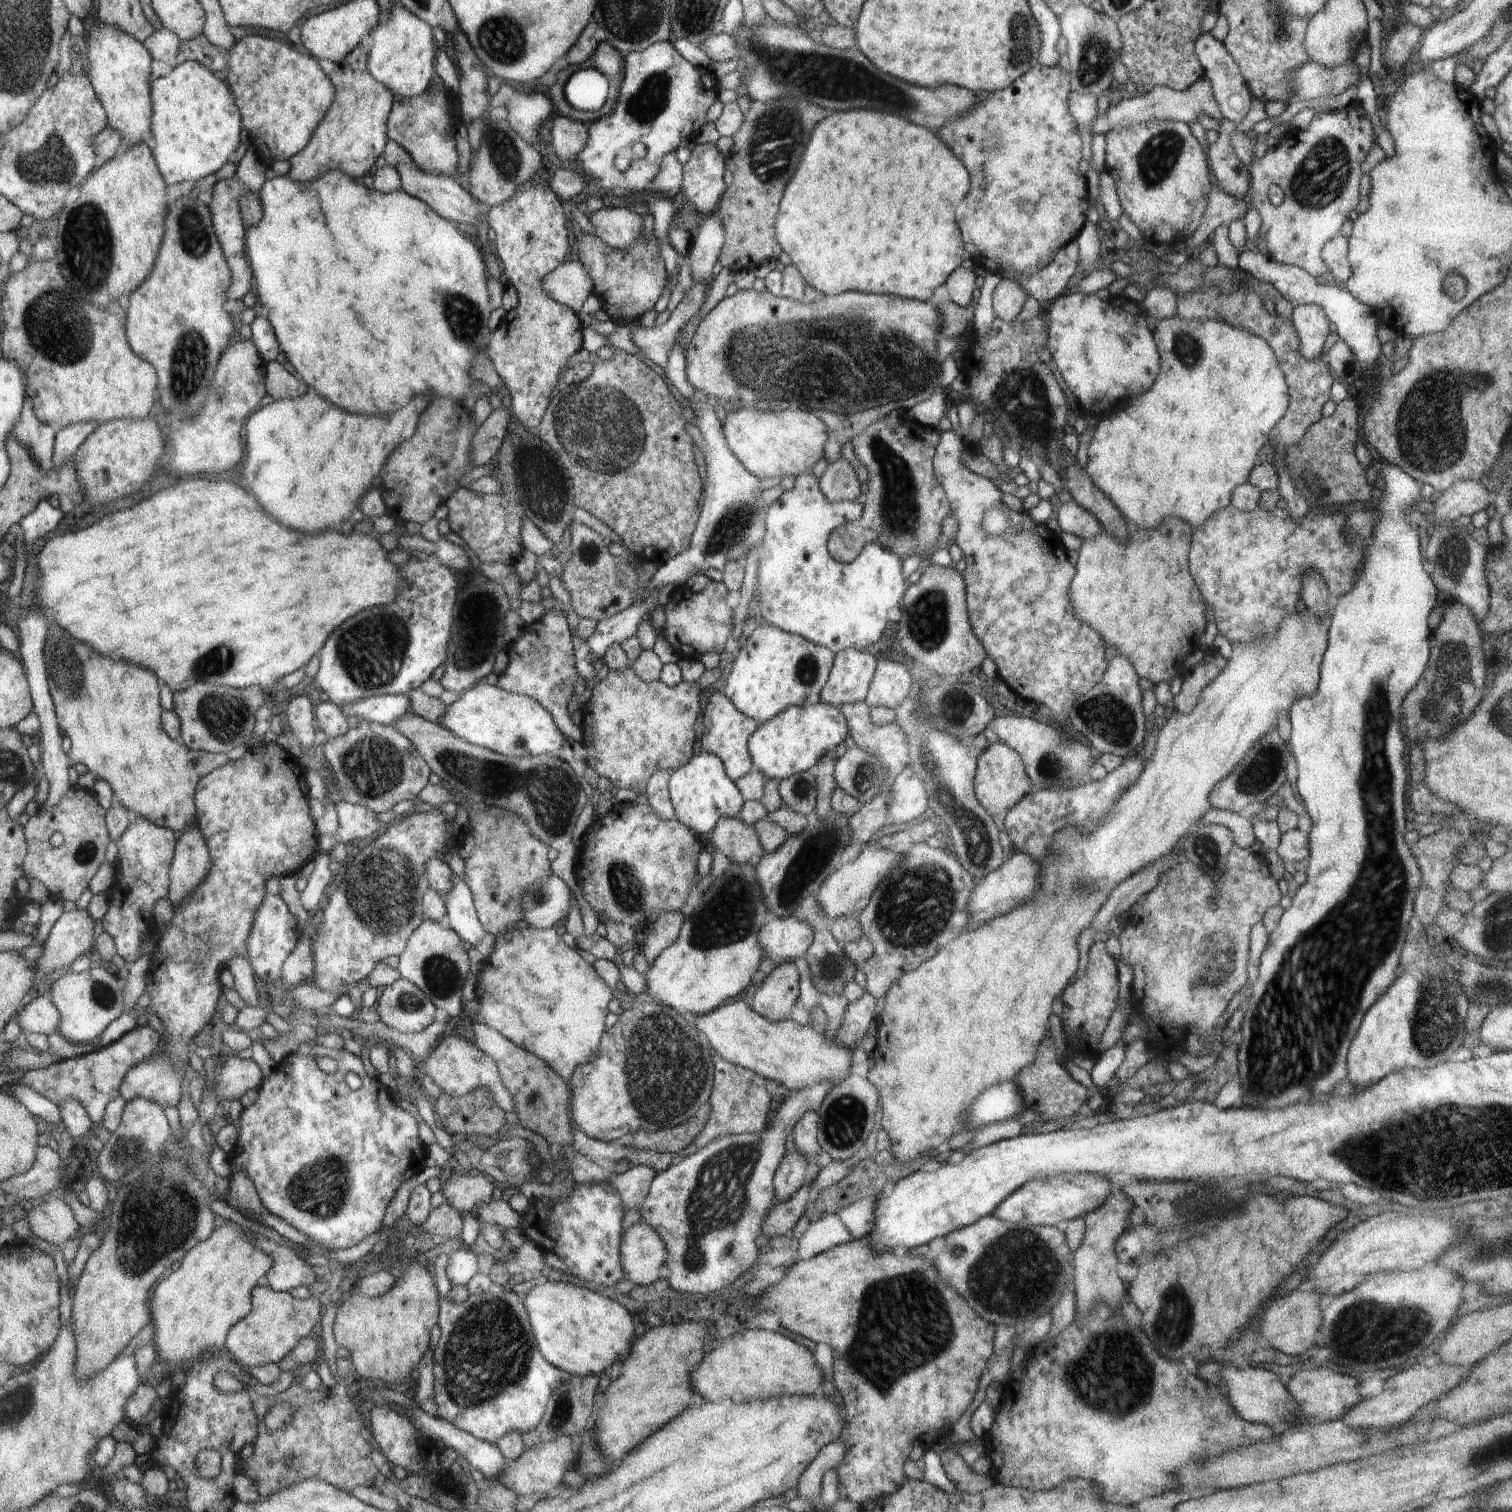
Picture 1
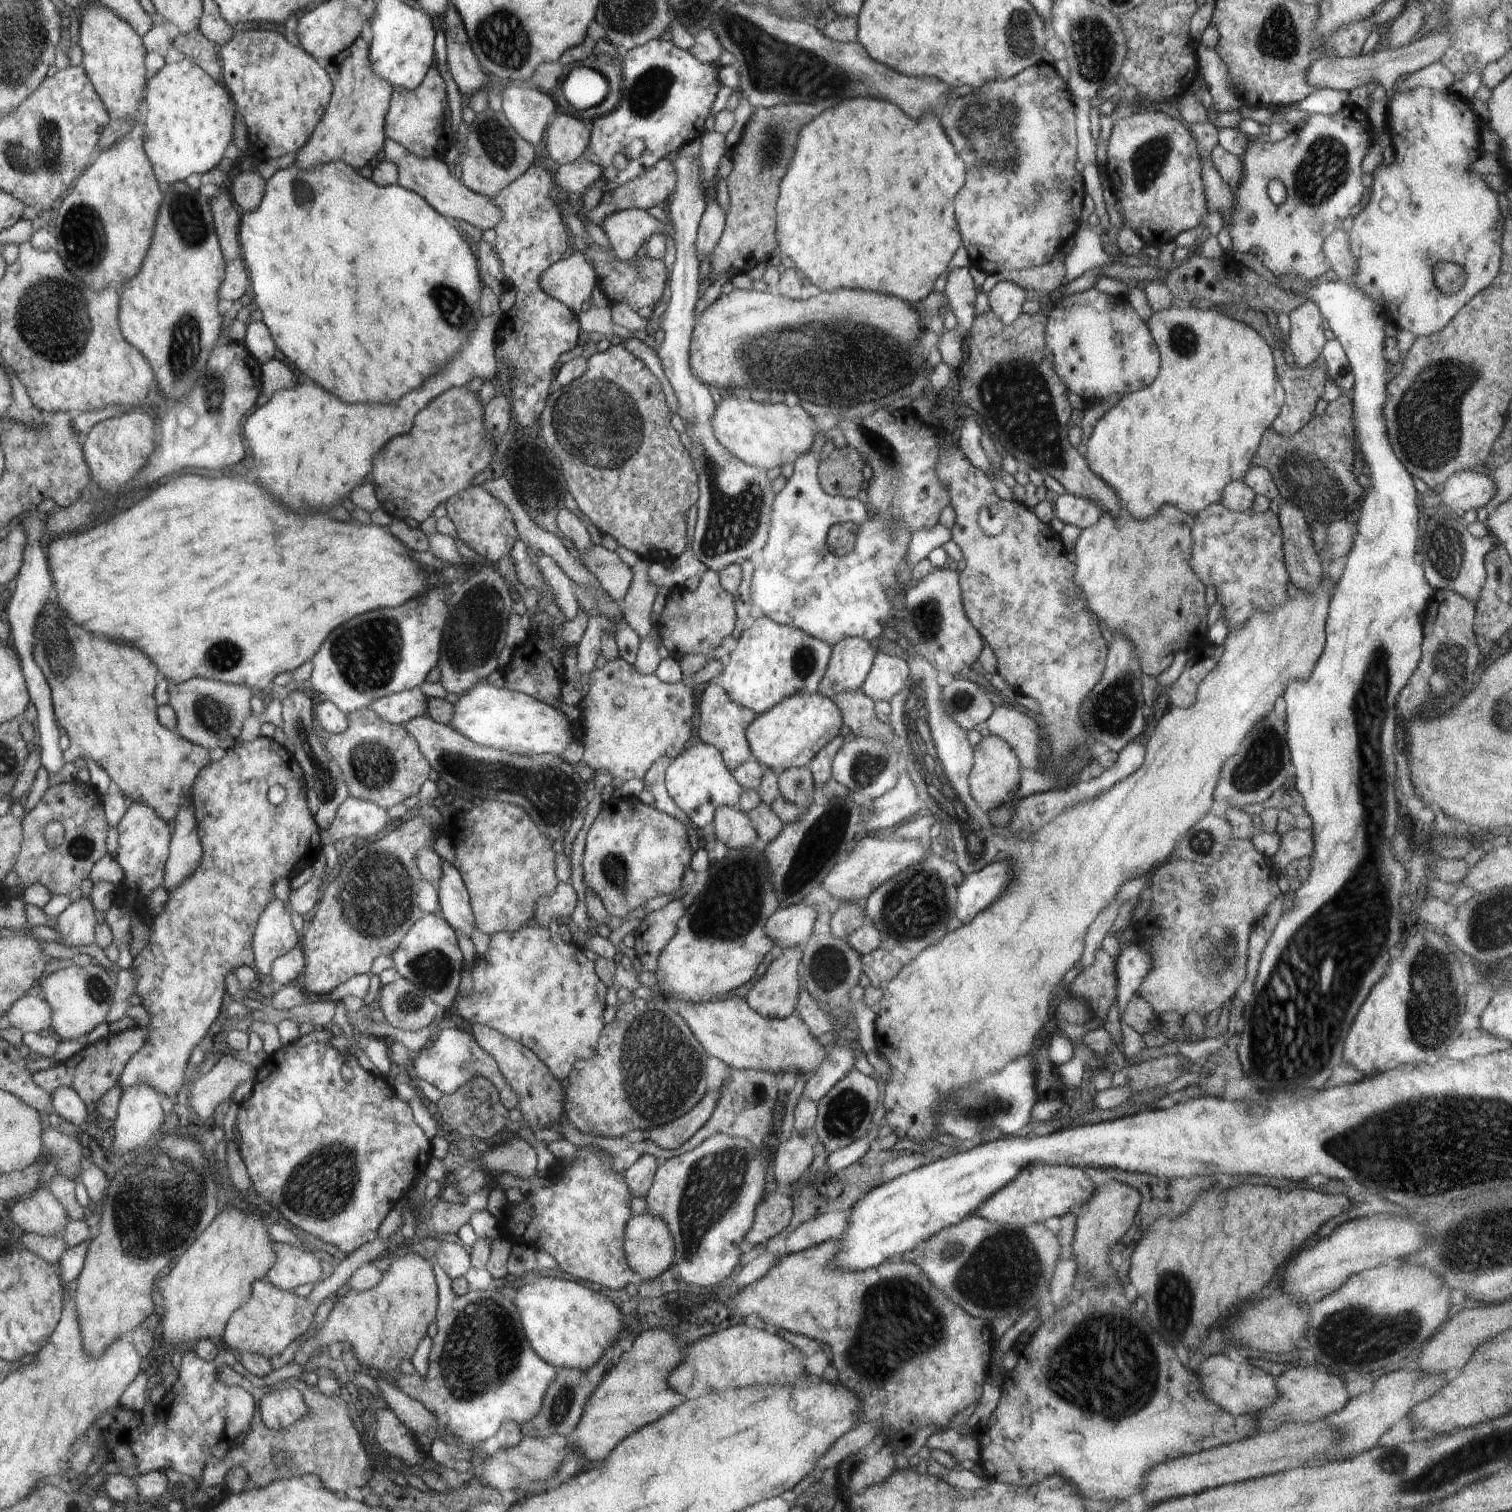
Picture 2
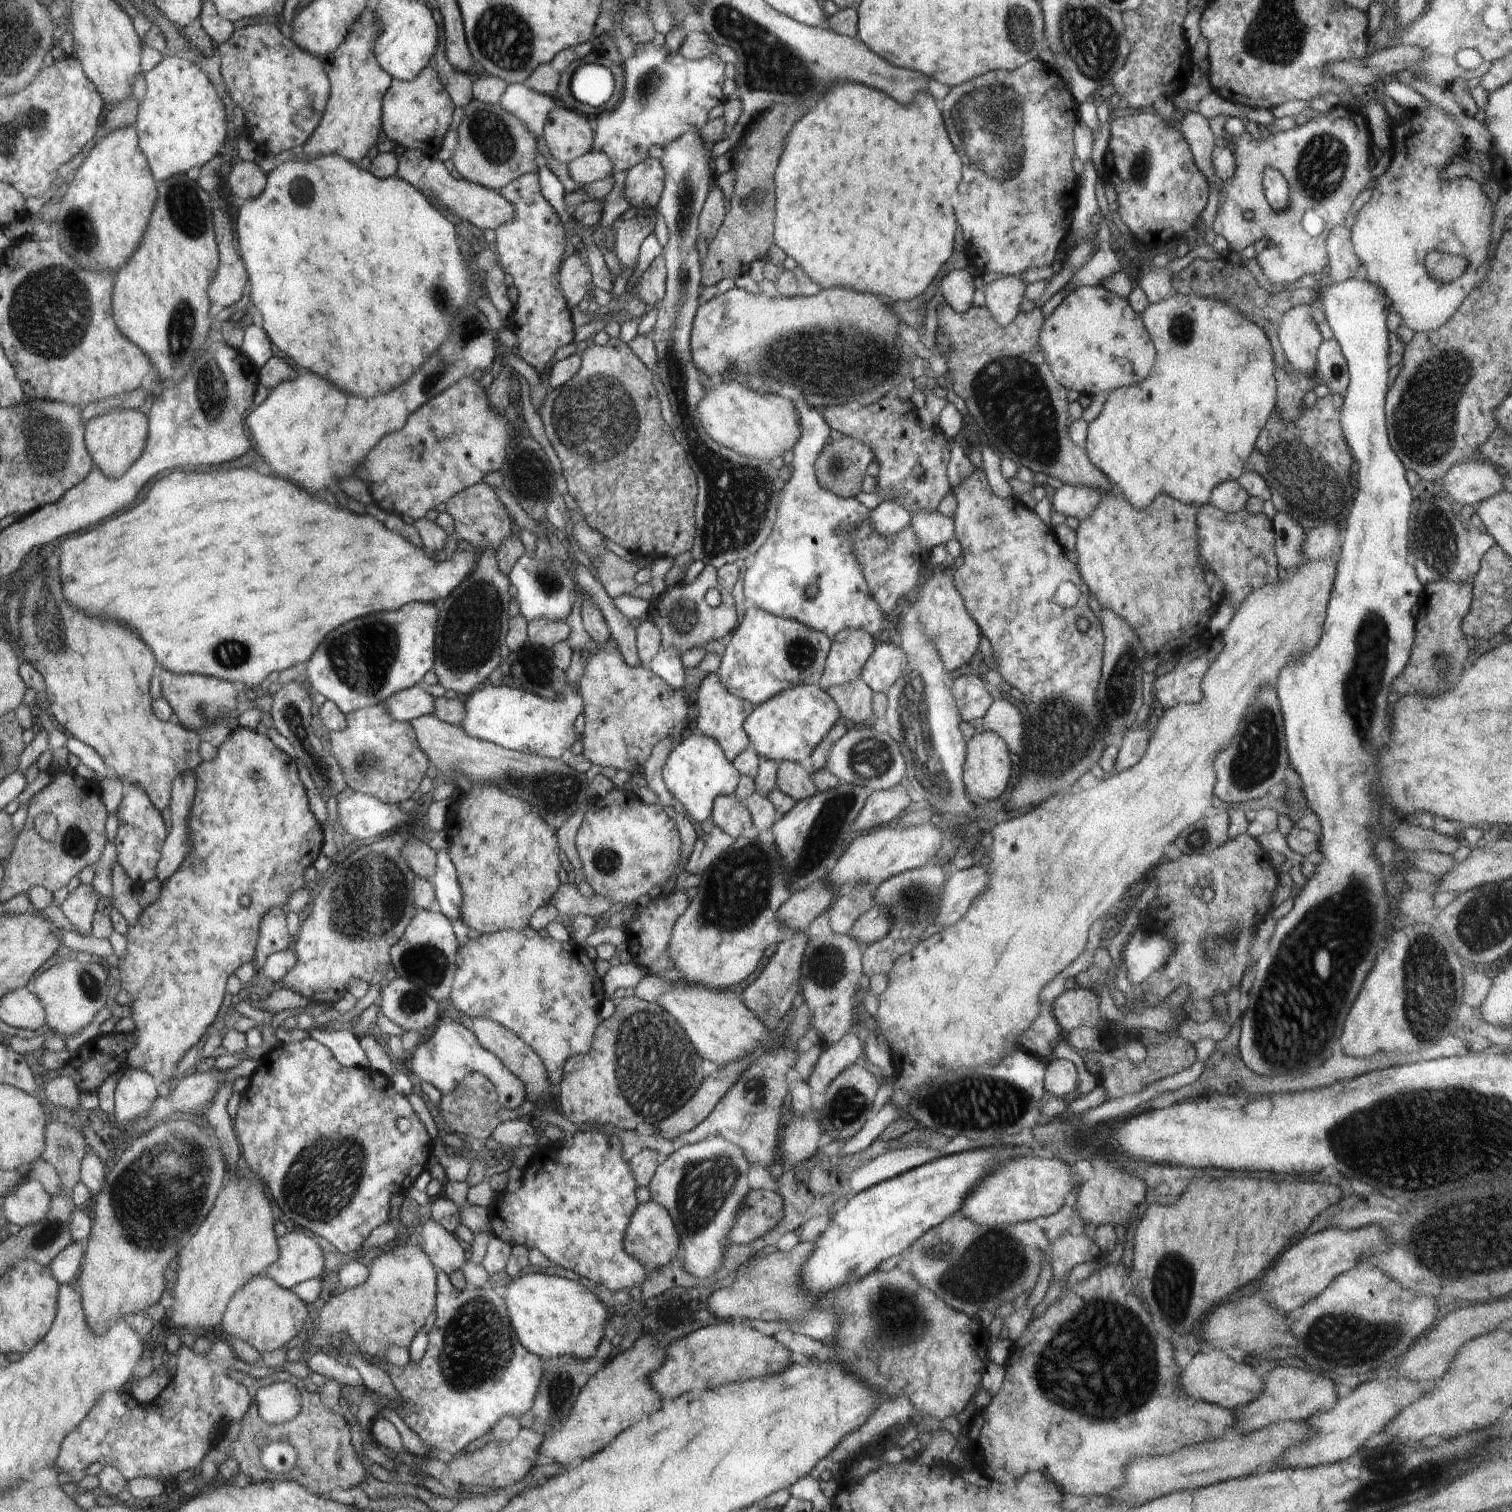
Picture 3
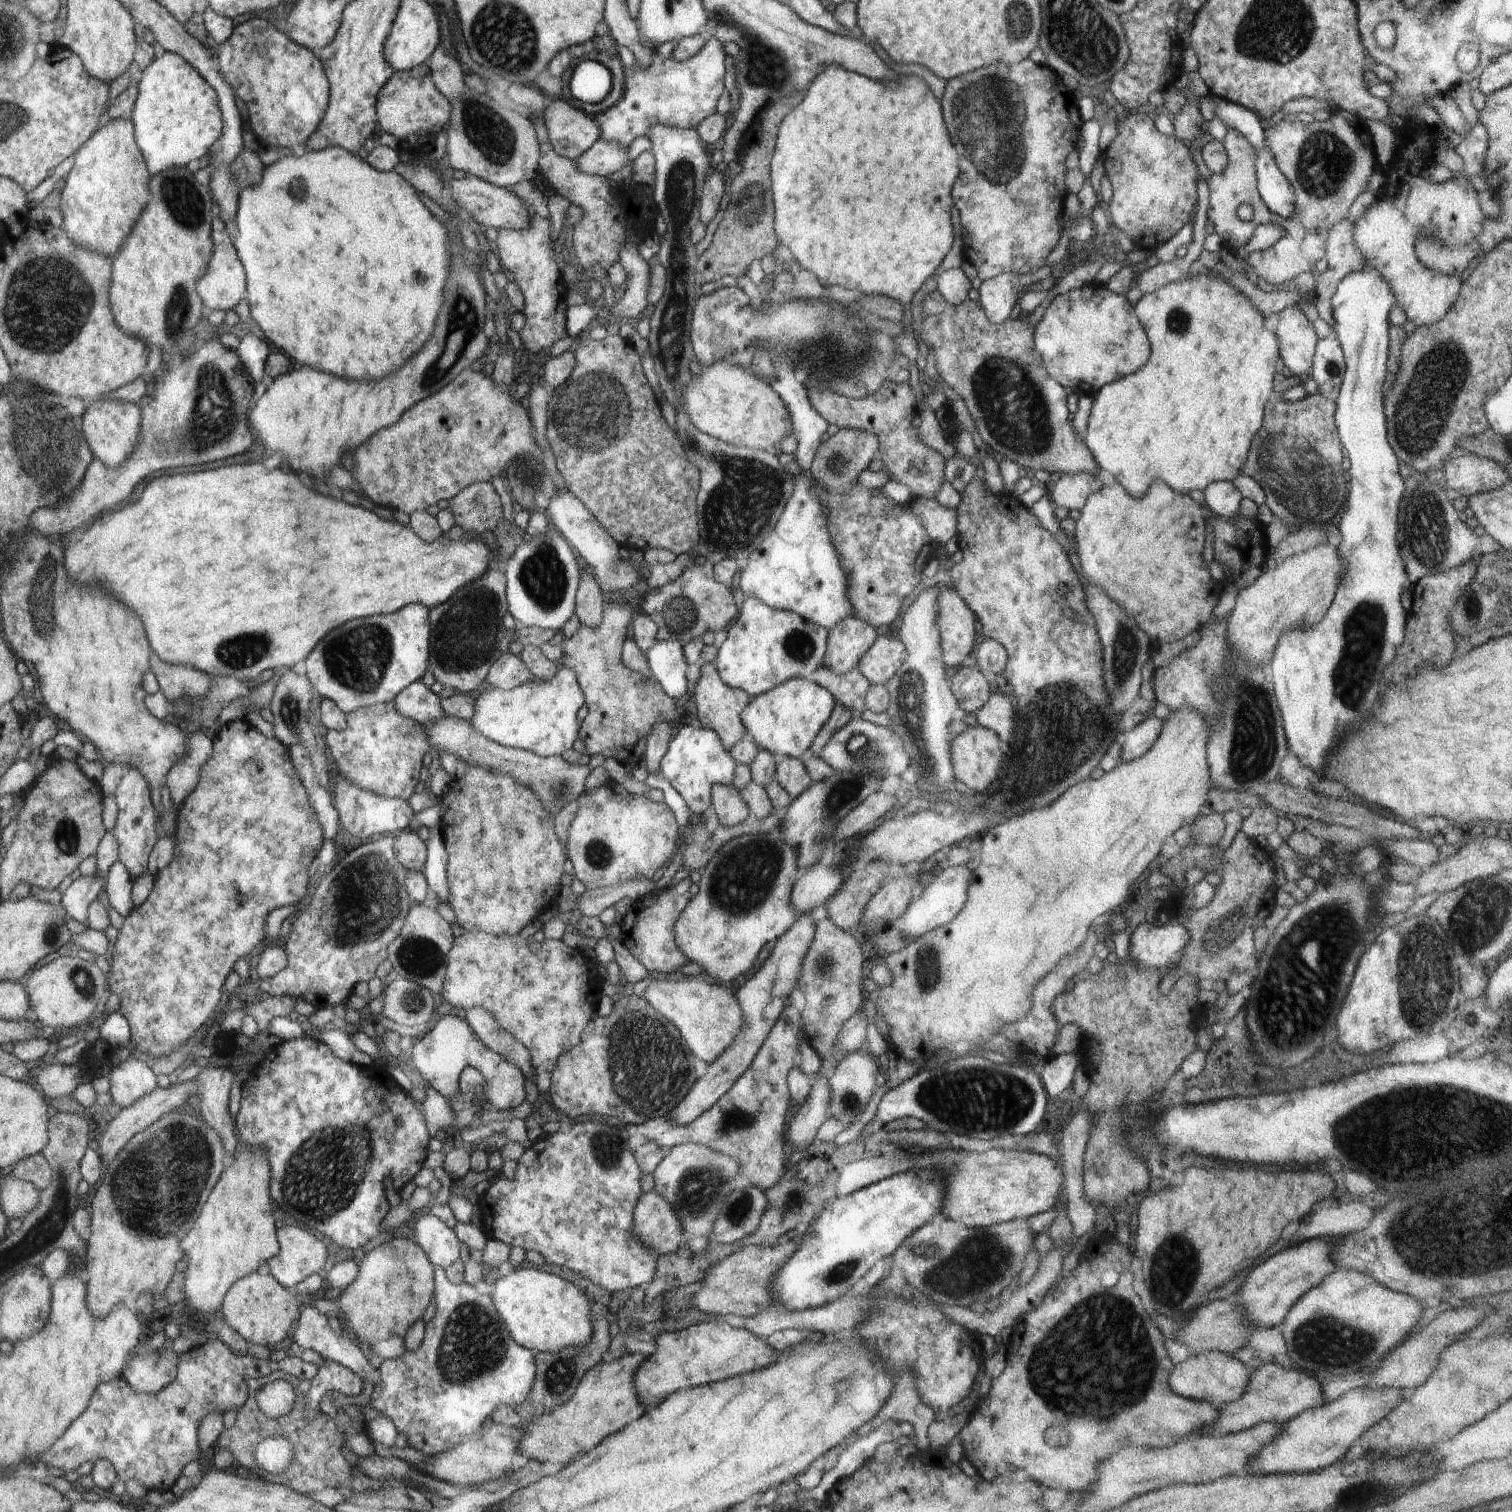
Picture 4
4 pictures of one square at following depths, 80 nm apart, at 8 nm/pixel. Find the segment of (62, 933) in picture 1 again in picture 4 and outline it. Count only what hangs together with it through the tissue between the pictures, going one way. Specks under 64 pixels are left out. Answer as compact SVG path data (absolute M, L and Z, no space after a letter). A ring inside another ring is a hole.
M92 875L91 877L76 878L67 890L62 893L61 906L70 918L89 928L89 906L98 900L98 894L104 890L106 880L103 877Z

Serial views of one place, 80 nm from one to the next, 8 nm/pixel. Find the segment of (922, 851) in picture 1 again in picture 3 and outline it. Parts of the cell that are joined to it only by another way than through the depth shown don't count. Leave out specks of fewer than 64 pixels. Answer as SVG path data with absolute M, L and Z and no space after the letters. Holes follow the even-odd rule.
M933 860L923 867L894 875L873 889L873 901L885 911L890 930L880 942L863 947L861 960L863 974L868 978L874 975L888 976L892 965L921 941L922 932L928 926L938 924L937 917L945 884L953 870L950 862L946 864Z

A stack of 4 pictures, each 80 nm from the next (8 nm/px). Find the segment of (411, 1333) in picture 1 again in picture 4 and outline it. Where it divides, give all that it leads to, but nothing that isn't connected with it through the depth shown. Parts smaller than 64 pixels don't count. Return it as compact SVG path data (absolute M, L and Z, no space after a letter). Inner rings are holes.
M390 1238L382 1240L380 1245L357 1263L356 1280L345 1288L344 1294L335 1301L316 1298L316 1309L326 1318L334 1316L351 1328L364 1348L392 1336L403 1338L406 1330L422 1318L434 1290L435 1268L418 1243Z

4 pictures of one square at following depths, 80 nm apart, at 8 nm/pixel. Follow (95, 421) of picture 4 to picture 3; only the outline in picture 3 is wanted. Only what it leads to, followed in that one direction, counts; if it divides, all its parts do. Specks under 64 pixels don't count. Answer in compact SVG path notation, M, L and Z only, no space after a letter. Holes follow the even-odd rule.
M111 410L86 422L86 447L94 467L112 479L119 479L143 455L150 435L148 420L138 410Z

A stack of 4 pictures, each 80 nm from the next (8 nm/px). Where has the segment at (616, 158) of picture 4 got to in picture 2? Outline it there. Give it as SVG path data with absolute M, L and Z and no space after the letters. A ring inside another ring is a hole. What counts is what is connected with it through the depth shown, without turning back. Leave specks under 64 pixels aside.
M586 157L574 163L560 165L556 172L556 184L559 191L570 202L581 196L588 186L601 176L601 168Z

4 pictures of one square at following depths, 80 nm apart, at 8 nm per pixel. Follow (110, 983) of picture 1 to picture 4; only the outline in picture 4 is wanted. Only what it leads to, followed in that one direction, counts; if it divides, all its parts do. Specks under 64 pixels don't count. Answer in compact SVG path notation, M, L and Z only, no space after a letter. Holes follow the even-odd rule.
M64 956L54 959L49 964L33 972L32 976L28 977L24 988L28 992L32 1004L32 1014L34 1014L35 1021L39 1026L52 1026L52 1028L57 1028L62 1033L67 1033L72 1032L70 1026L76 1026L76 1024L84 1022L94 1012L94 1008L98 1006L100 996L106 990L106 976L96 966L96 961L85 961L80 957Z

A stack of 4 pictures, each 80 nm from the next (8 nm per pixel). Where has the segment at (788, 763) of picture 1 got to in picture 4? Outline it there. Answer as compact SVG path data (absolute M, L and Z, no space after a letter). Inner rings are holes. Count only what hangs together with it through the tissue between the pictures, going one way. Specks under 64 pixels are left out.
M792 679L751 699L742 712L743 725L760 750L766 749L772 754L784 754L799 759L806 754L824 723L830 718L835 702L832 693L815 681Z

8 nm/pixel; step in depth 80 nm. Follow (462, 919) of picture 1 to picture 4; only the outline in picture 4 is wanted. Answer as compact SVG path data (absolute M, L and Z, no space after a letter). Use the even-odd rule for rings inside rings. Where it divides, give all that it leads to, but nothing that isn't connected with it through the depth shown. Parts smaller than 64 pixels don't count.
M428 828L430 839L426 842L427 859L422 872L425 874L429 891L436 894L444 904L449 905L450 887L447 877L448 856L440 828Z

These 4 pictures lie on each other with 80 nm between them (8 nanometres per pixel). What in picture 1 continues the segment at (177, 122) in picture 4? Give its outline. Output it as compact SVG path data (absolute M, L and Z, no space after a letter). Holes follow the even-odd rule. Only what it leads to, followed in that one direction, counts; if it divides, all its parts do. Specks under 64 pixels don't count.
M186 61L173 68L172 72L165 77L152 82L152 115L151 138L156 142L152 154L155 157L159 171L168 185L180 184L184 181L201 181L211 174L218 172L222 164L226 164L230 152L234 152L240 144L239 105L234 104L230 90L226 84L222 84L209 68L196 61Z

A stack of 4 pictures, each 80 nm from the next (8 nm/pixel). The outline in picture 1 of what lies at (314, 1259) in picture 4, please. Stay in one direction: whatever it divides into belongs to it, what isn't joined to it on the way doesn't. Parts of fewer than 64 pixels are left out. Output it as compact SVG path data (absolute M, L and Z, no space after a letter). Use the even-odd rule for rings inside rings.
M261 1235L256 1236L256 1242L273 1260L273 1266L263 1281L266 1286L278 1292L289 1292L302 1285L312 1288L312 1282L319 1280L314 1278L310 1266L292 1249Z

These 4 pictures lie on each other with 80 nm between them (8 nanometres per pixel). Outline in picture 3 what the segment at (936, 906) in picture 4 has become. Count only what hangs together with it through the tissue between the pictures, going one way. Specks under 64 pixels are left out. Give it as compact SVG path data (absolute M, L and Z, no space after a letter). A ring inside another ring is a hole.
M974 866L966 870L953 870L949 876L937 922L940 925L951 925L958 922L970 905L988 886L988 866Z

